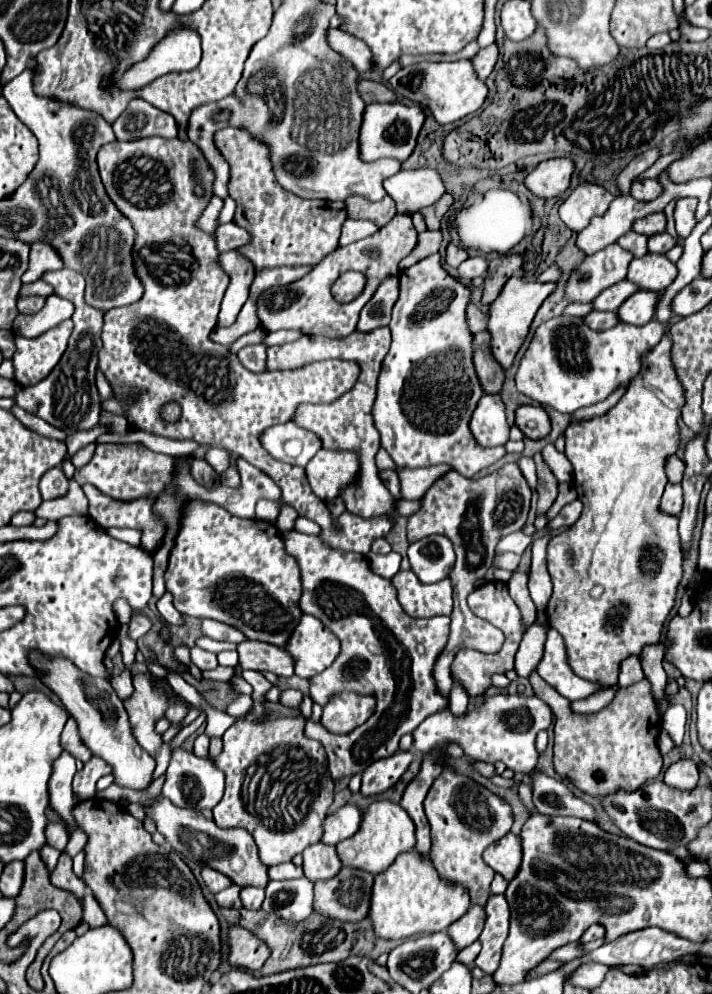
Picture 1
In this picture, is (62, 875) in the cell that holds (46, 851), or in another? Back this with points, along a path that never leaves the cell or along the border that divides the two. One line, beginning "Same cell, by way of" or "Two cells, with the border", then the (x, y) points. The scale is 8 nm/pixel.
Two cells, with the border (51, 872), (56, 868), (61, 852)

